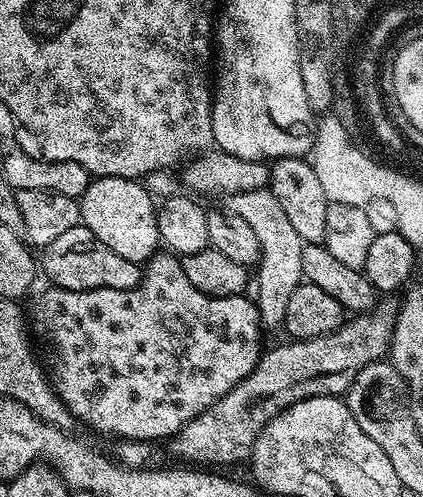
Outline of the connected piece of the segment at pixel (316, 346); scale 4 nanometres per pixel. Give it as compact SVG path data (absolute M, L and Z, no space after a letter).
M375 306L369 313L358 313L347 318L338 330L312 339L286 341L283 347L274 347L259 358L244 381L237 383L216 405L185 423L168 446L190 465L208 465L222 469L225 463L249 460L256 441L265 427L282 411L317 395L345 396L356 373L368 365L387 358L394 338L394 321L398 307Z

